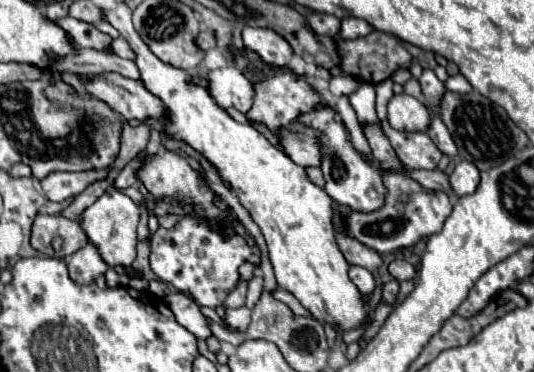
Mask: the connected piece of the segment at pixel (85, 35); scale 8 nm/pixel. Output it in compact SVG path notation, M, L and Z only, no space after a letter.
M65 17L65 19L57 21L57 25L61 25L69 35L73 35L73 39L77 41L79 47L111 53L111 43L113 43L111 35L101 33L95 25L85 23L85 21L79 21L75 17Z

